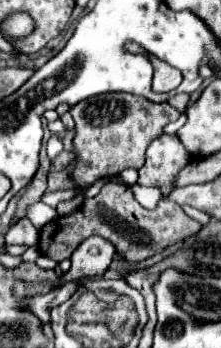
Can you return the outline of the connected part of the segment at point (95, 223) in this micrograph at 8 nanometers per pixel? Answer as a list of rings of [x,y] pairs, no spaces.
[[[105,184],[101,192],[95,198],[89,198],[83,202],[79,210],[75,210],[69,216],[59,216],[47,226],[43,226],[41,236],[39,236],[39,248],[43,254],[55,258],[57,262],[69,258],[77,244],[83,238],[93,236],[91,232],[97,232],[99,236],[107,238],[109,242],[115,244],[117,252],[131,262],[143,260],[153,256],[155,252],[165,250],[171,244],[183,242],[189,236],[197,234],[201,230],[201,224],[185,214],[185,210],[171,202],[169,198],[163,198],[155,210],[145,210],[135,198],[133,192],[121,184]]]

